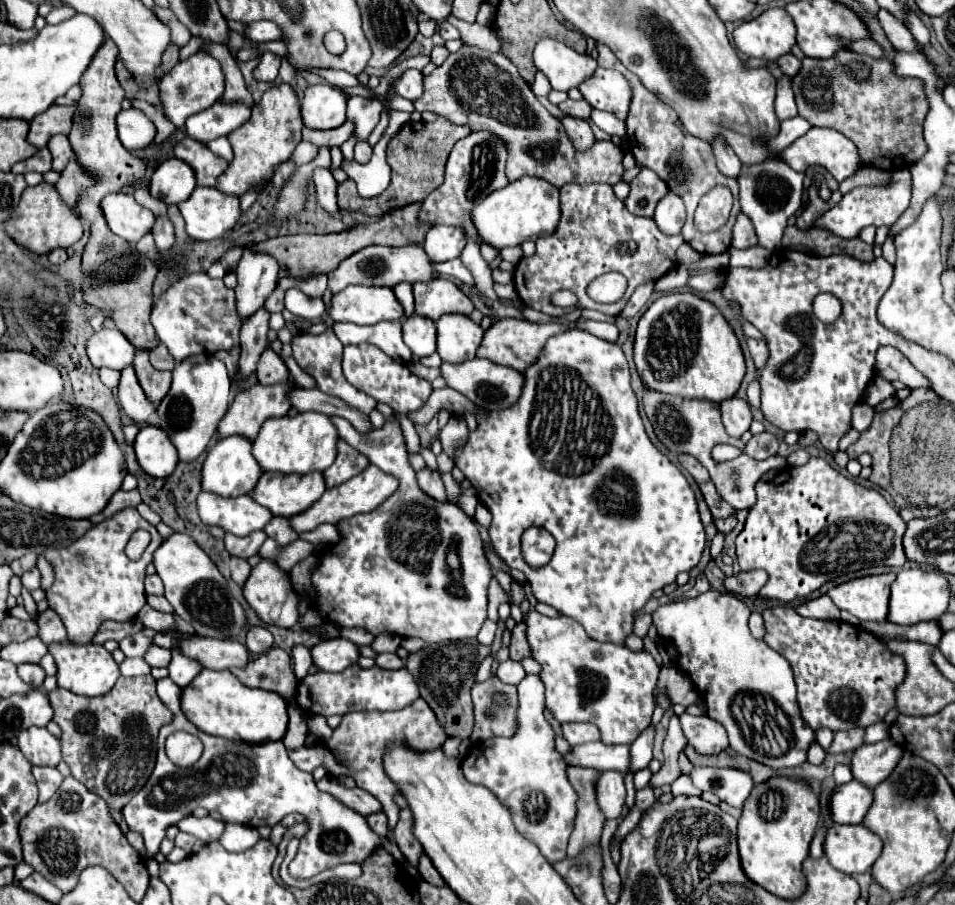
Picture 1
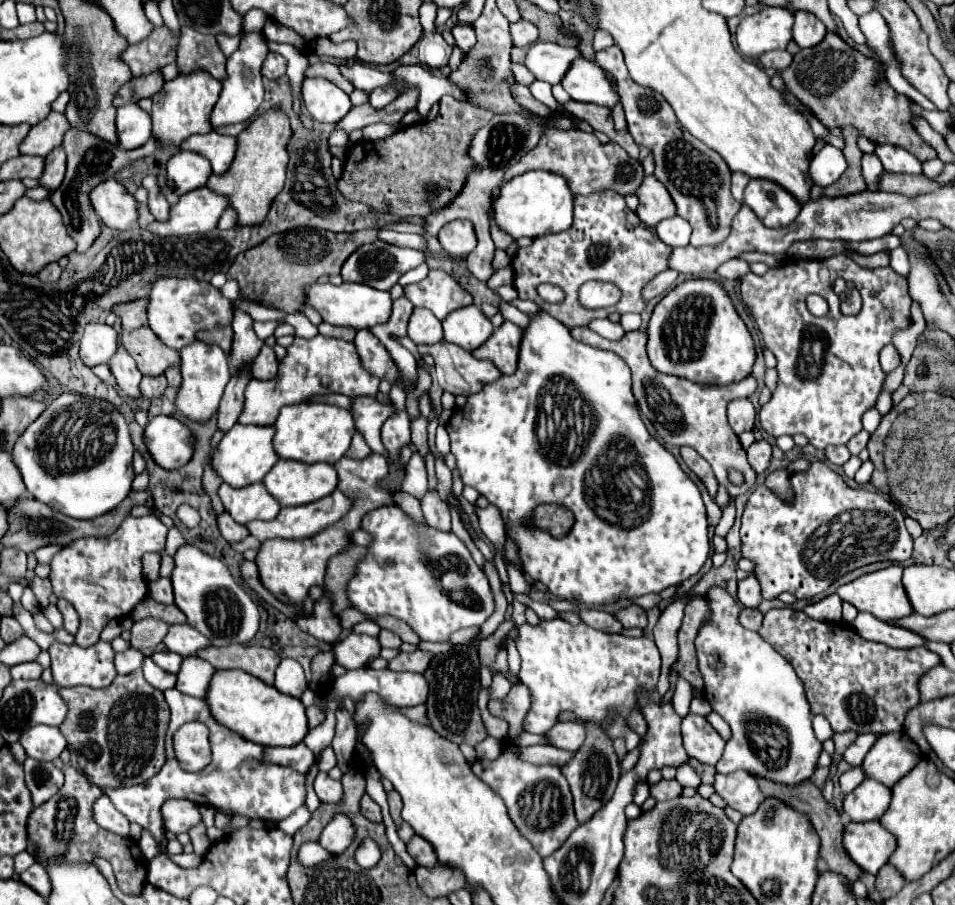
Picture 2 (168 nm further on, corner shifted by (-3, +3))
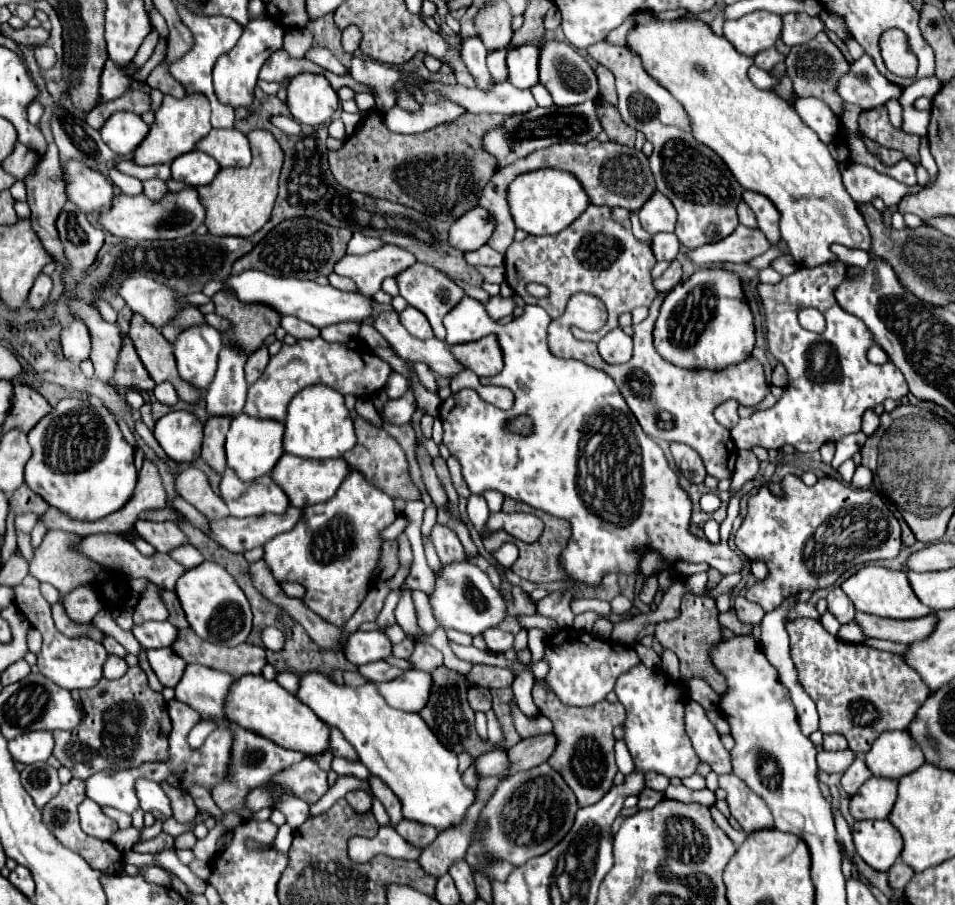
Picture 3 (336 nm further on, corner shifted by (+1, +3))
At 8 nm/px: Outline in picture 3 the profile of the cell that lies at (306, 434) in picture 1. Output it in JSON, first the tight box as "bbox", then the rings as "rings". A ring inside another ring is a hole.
{"bbox":[284,383,356,459],"rings":[[[318,383],[316,387],[306,387],[300,391],[288,407],[288,417],[284,421],[284,449],[286,453],[304,457],[304,459],[334,459],[342,457],[356,445],[354,425],[350,411],[344,405],[344,395],[332,391]]]}

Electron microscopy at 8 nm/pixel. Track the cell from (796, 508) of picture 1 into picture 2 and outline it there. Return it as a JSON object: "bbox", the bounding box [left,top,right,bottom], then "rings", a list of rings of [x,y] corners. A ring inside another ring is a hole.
{"bbox":[741,461,912,599],"rings":[[[814,461],[808,471],[792,473],[790,487],[794,491],[792,501],[780,499],[766,485],[758,485],[748,499],[741,518],[741,556],[754,561],[754,577],[762,585],[762,597],[772,599],[782,591],[792,593],[796,599],[810,599],[828,589],[838,577],[876,561],[906,561],[912,555],[912,535],[904,525],[902,511],[878,493],[866,489],[854,489],[832,471],[826,463]],[[846,511],[876,511],[886,515],[844,515]]]}

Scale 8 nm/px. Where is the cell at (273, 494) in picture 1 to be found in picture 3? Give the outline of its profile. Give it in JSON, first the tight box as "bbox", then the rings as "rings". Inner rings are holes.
{"bbox":[270,455,350,509],"rings":[[[282,455],[270,475],[282,487],[282,491],[288,495],[290,503],[300,509],[300,507],[324,503],[326,499],[330,499],[334,495],[334,491],[342,485],[342,481],[348,473],[350,473],[350,465],[344,459],[316,461],[316,459],[296,459],[296,455]]]}

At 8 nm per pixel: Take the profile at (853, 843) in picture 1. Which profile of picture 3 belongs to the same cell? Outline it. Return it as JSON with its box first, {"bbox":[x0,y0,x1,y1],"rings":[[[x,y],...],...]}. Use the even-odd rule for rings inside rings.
{"bbox":[852,821,902,871],"rings":[[[856,821],[852,827],[856,853],[876,871],[888,871],[902,851],[902,835],[896,827],[884,821]]]}

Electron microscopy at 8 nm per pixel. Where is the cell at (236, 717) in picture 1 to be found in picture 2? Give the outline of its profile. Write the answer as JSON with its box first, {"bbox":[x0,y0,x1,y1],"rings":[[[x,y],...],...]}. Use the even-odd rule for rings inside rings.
{"bbox":[204,669,308,747],"rings":[[[216,669],[212,675],[212,683],[208,685],[208,695],[204,701],[208,703],[212,717],[220,725],[264,747],[298,745],[308,733],[308,721],[306,721],[304,705],[300,703],[300,699],[284,695],[272,685],[260,683],[260,679],[252,679],[252,675],[244,671]]]}

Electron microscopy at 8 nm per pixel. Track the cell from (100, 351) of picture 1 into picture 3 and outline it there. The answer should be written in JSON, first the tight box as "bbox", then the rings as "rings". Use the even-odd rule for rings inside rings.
{"bbox":[60,321,90,363],"rings":[[[72,321],[72,325],[60,331],[60,343],[64,357],[72,363],[80,363],[90,357],[90,335],[84,323]]]}

